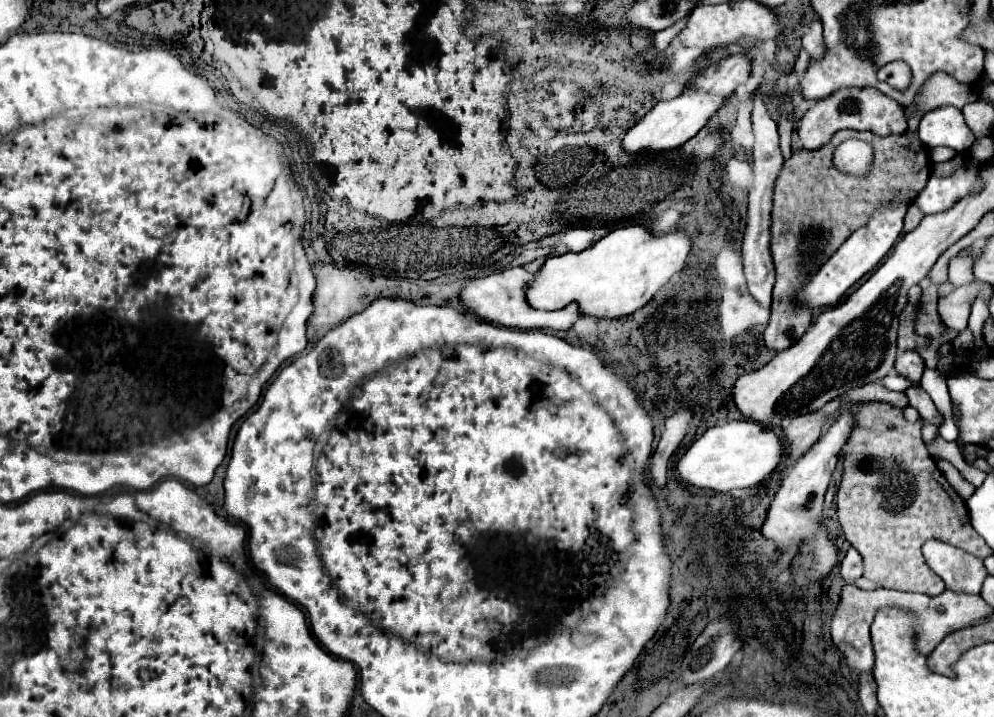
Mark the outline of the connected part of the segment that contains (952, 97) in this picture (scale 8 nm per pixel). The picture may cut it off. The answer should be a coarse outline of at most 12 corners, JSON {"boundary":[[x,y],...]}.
{"boundary":[[935,73],[915,103],[906,133],[918,129],[923,113],[941,105],[963,107],[975,101],[971,87]]}

